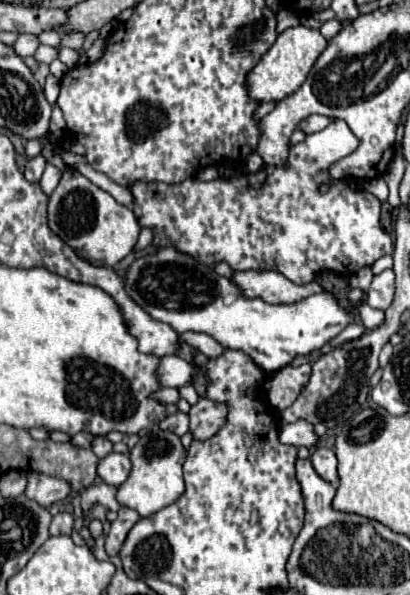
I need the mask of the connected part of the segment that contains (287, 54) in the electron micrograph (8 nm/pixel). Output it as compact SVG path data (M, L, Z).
M294 26L294 28L288 28L282 34L278 34L274 46L266 52L266 56L260 60L260 64L248 76L250 96L260 102L270 102L270 100L278 102L284 96L296 92L304 84L304 80L306 80L310 68L314 66L314 62L318 60L318 56L326 50L326 44L328 42L320 34L320 30L314 30L308 26Z

